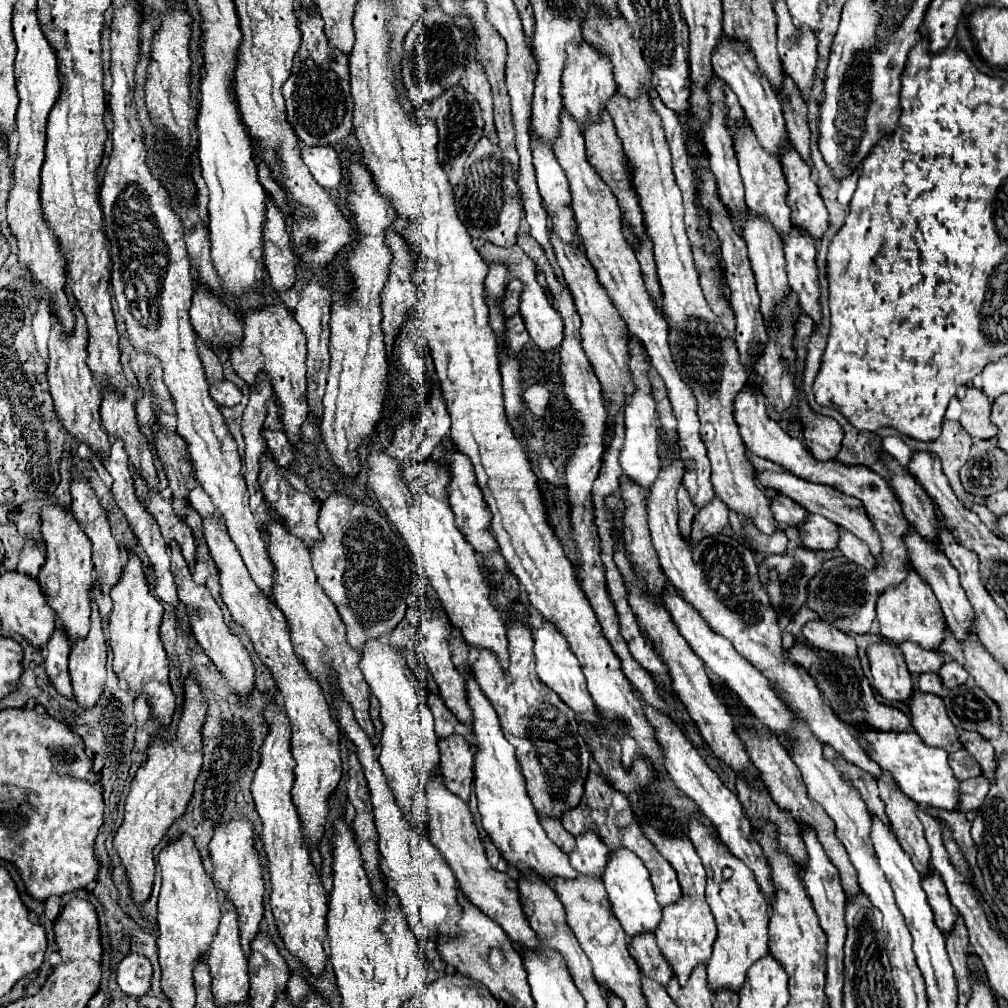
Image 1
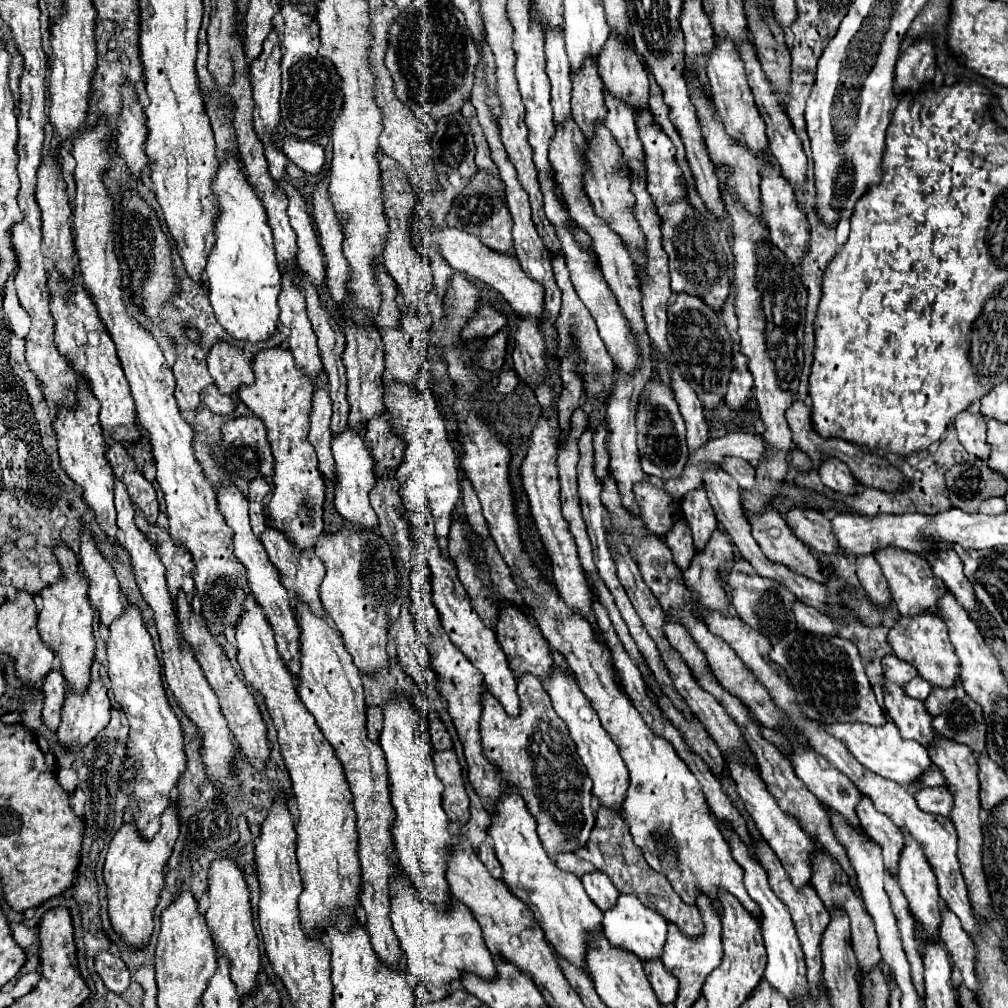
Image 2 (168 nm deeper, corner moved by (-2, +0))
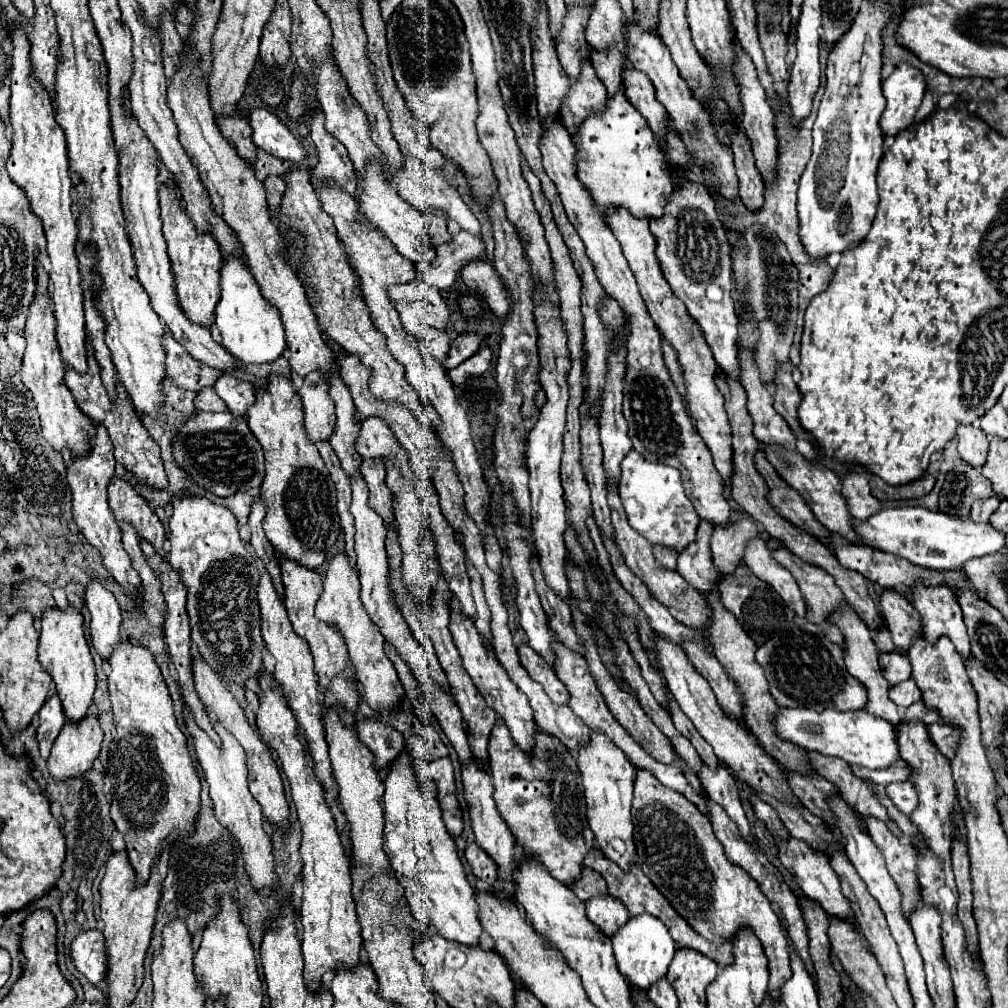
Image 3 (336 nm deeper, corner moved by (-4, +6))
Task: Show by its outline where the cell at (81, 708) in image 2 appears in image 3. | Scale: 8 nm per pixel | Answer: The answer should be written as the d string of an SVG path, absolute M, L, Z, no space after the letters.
M86 716L78 726L70 726L70 722L66 722L48 758L50 776L56 782L82 778L92 770L92 764L98 758L102 738L104 734L98 718Z

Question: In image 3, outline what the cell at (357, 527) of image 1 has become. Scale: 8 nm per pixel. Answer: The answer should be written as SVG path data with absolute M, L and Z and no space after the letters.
M336 554L326 570L324 590L316 606L316 614L320 620L332 624L346 642L348 656L352 666L356 668L356 678L362 684L362 696L372 710L394 710L400 706L404 690L398 680L398 674L384 654L384 638L378 634L378 626L368 618L358 592L358 574L346 562L346 554Z

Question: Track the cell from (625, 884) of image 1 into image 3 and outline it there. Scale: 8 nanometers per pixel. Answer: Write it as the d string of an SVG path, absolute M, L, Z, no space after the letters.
M640 914L638 918L630 918L630 922L622 926L618 934L614 934L612 946L614 946L618 972L630 982L632 988L640 992L646 992L652 984L656 984L666 976L668 966L676 954L674 940L670 938L666 926L662 926L662 922L658 922L658 918L650 914L644 914L644 916Z

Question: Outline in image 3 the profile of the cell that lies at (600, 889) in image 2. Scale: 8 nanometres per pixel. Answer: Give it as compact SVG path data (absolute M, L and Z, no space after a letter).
M610 896L592 898L586 902L586 916L598 928L598 932L608 938L612 938L630 918L622 902L616 902L616 898Z

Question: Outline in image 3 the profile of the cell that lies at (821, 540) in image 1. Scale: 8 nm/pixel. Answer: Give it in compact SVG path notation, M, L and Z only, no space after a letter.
M884 508L870 516L866 522L856 522L862 542L896 556L902 556L918 566L932 570L954 570L970 558L982 558L986 554L1004 548L1004 534L990 530L988 522L972 522L970 518L948 518L948 514L932 512L926 508Z

